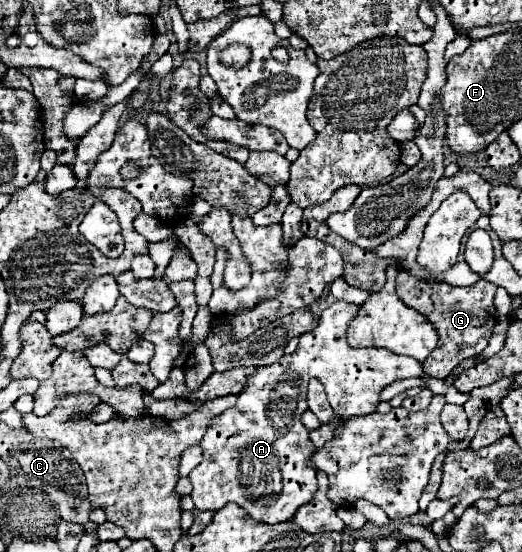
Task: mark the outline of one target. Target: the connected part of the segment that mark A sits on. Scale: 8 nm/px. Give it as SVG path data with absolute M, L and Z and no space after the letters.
M335 301L331 307L327 307L319 319L317 329L311 333L305 333L299 337L299 347L293 355L283 355L277 363L269 367L257 367L253 375L249 375L243 391L239 393L237 405L223 411L221 415L213 417L209 421L209 427L201 439L203 447L203 461L191 471L189 479L193 483L193 503L199 511L219 511L227 503L237 503L243 507L253 519L269 525L285 523L289 521L297 507L307 505L315 491L317 491L317 469L311 463L313 453L317 447L309 439L309 429L301 423L301 415L307 411L307 383L313 377L323 379L329 403L333 411L341 417L351 415L367 415L373 413L379 405L379 393L383 387L387 387L393 381L407 379L407 377L419 377L423 373L421 365L415 359L393 355L385 349L353 349L349 347L345 333L349 329L349 323L355 319L359 307Z

